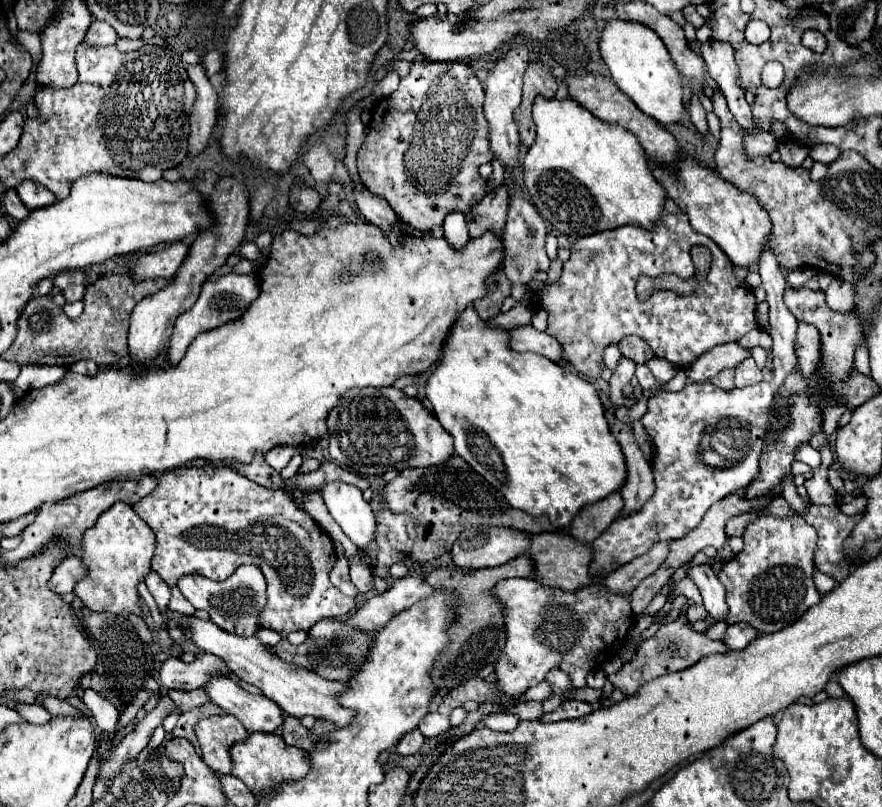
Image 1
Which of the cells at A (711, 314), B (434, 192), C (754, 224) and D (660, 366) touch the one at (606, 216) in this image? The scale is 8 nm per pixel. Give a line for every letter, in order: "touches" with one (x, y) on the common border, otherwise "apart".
A: touches (621, 226)
B: apart
C: touches (656, 178)
D: apart

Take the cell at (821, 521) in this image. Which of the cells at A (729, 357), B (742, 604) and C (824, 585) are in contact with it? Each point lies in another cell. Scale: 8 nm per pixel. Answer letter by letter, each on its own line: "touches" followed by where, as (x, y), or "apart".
A: apart
B: touches (816, 539)
C: touches (827, 574)

